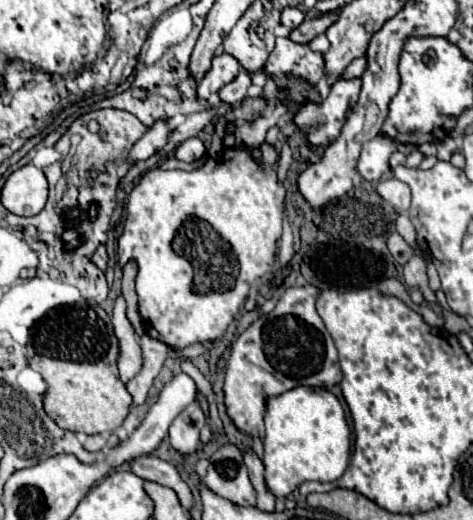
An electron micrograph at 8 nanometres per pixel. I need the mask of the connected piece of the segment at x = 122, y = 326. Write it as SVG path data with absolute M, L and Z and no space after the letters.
M122 295L114 303L112 323L114 323L114 333L118 337L118 347L120 347L120 353L118 353L120 379L128 383L142 369L142 351L140 351L138 337L134 333L134 327L126 317L126 301Z

